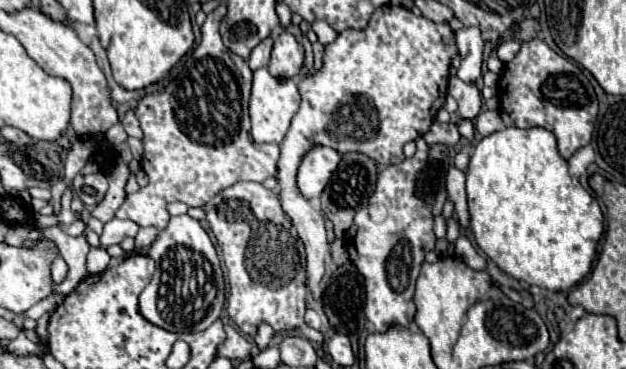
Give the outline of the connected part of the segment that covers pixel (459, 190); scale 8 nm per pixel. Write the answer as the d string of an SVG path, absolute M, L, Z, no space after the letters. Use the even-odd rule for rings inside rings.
M451 164L447 170L445 188L447 188L447 198L455 204L459 224L467 228L469 212L467 212L467 198L465 198L465 172L459 170L455 164Z

